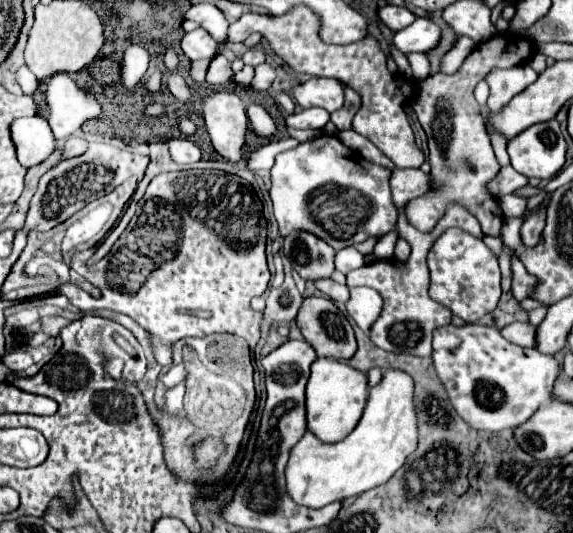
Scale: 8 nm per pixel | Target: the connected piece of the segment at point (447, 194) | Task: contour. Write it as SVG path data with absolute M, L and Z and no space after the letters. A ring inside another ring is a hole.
M495 34L493 38L481 42L463 62L463 66L447 76L447 74L429 74L429 62L425 54L407 54L407 60L413 68L413 76L421 80L417 84L417 92L411 98L411 108L415 110L427 138L429 138L429 164L431 164L431 188L425 196L409 200L405 204L405 216L409 224L421 232L431 232L433 226L441 220L449 204L461 204L469 210L481 224L483 234L501 238L503 226L503 210L497 198L489 192L487 182L491 182L497 172L499 164L495 160L489 134L485 130L483 116L479 112L479 104L473 96L473 90L479 80L485 78L489 68L493 66L515 66L523 64L533 56L531 40L509 34L507 40L503 34Z

